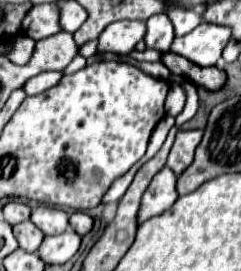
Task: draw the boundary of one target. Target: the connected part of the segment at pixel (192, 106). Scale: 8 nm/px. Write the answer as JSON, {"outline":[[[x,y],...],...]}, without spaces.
{"outline":[[[184,82],[182,84],[184,90],[186,90],[187,100],[184,110],[175,117],[175,126],[180,128],[184,122],[188,122],[194,114],[198,111],[199,108],[199,98],[197,94],[197,87],[190,82]]]}

